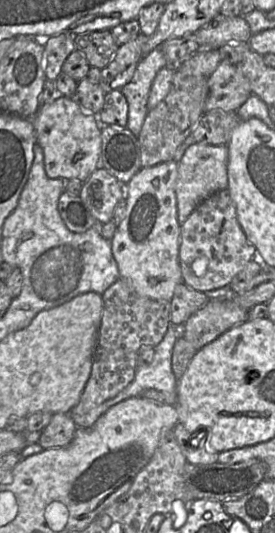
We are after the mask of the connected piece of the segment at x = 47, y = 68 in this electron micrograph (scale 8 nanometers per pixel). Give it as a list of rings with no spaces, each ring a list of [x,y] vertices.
[[[61,33],[46,38],[42,67],[48,80],[54,81],[62,72],[62,66],[68,56],[76,50],[74,36],[70,33]]]

